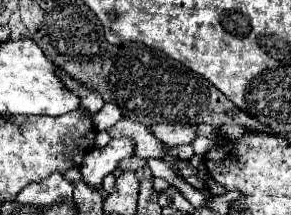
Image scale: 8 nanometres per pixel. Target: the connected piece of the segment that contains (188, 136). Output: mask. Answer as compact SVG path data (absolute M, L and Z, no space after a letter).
M154 124L152 134L166 146L190 144L196 138L196 126L180 126L180 124Z

